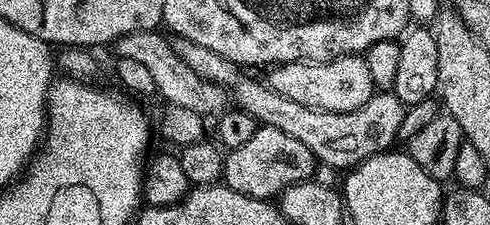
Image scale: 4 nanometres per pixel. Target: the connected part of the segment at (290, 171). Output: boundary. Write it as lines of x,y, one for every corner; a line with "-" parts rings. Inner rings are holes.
261,125
253,137
247,137
243,145
232,148
224,156
223,183
232,191
269,201
292,183
308,180
314,174
313,165
314,155
302,142
289,137
280,129

